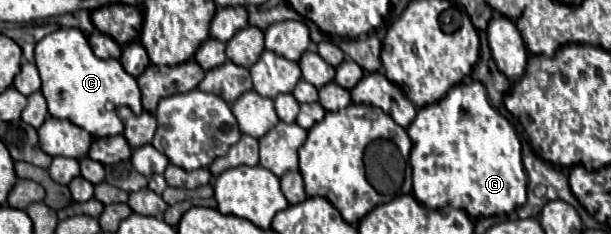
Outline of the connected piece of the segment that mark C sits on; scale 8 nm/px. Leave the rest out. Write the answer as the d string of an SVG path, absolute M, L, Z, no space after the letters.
M60 28L44 36L34 48L34 58L50 116L70 120L94 138L122 134L122 120L118 116L120 106L128 106L136 116L144 110L136 78L130 76L118 60L94 56L86 36L78 28Z

